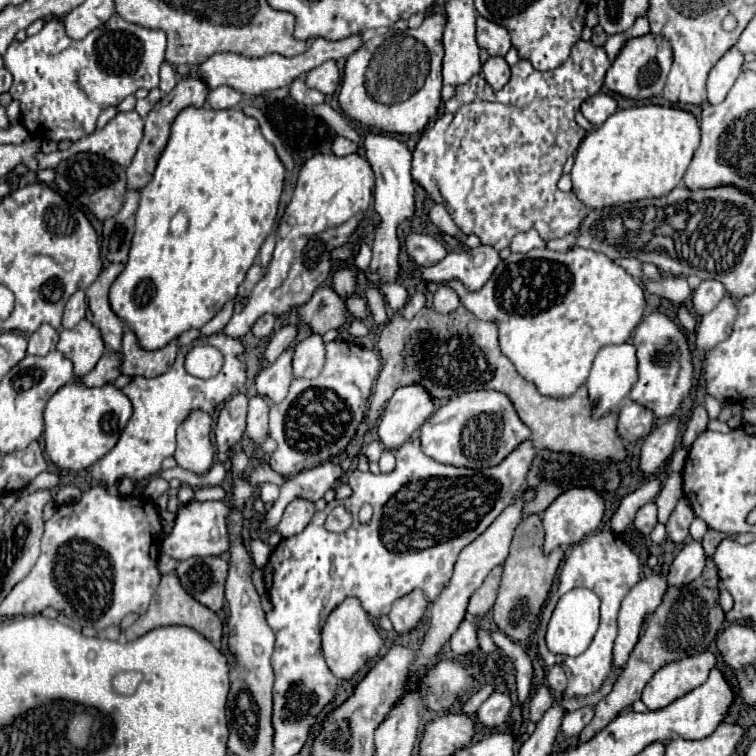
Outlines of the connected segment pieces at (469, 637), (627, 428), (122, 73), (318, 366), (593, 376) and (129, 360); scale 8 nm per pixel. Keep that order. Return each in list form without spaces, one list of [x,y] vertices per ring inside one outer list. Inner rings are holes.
[[[465,618],[463,624],[459,626],[459,630],[451,636],[449,640],[451,650],[457,656],[467,656],[467,654],[475,654],[479,650],[479,642],[477,642],[477,626],[471,618]]]
[[[631,402],[631,404],[623,406],[623,414],[619,410],[619,428],[617,428],[617,432],[625,442],[635,442],[639,438],[649,436],[653,426],[655,426],[653,412],[645,406],[641,406],[641,404]]]
[[[117,14],[111,16],[103,26],[89,32],[83,40],[71,40],[65,34],[61,20],[49,20],[43,30],[35,36],[27,36],[23,42],[13,40],[3,54],[5,68],[13,74],[13,86],[9,94],[21,102],[23,124],[29,134],[37,140],[79,140],[95,130],[97,116],[135,94],[139,88],[155,88],[159,84],[159,66],[165,60],[165,32],[149,30],[131,22],[125,22]]]
[[[311,334],[297,342],[293,356],[293,374],[297,378],[313,378],[323,370],[325,342],[319,334]]]
[[[621,342],[621,344],[611,344],[599,350],[591,374],[587,378],[587,388],[589,388],[589,398],[595,404],[593,416],[605,416],[613,410],[619,410],[619,402],[629,394],[633,384],[637,382],[637,350],[631,342]]]
[[[127,330],[123,334],[123,366],[121,372],[129,376],[159,376],[169,370],[173,364],[177,352],[179,352],[179,340],[171,340],[167,346],[159,350],[143,350],[139,346],[137,336]]]

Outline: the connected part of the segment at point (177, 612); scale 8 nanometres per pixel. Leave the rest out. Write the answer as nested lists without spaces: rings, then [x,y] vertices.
[[[169,572],[169,574],[163,574],[161,576],[161,582],[157,586],[157,592],[155,592],[155,602],[151,602],[149,610],[137,618],[137,622],[125,630],[125,636],[127,640],[135,640],[137,636],[143,636],[145,632],[153,630],[153,628],[159,628],[159,626],[169,626],[169,624],[183,624],[183,626],[191,626],[195,628],[199,634],[203,634],[207,640],[211,640],[213,644],[219,644],[221,640],[221,634],[223,634],[223,624],[219,620],[219,616],[205,608],[201,602],[197,602],[193,596],[189,596],[185,592],[185,588],[181,586],[179,582],[179,576],[175,572]]]

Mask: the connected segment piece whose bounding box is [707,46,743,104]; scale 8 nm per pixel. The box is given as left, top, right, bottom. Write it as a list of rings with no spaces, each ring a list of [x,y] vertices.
[[[733,46],[725,56],[713,66],[707,78],[707,94],[709,94],[709,104],[719,104],[725,100],[727,92],[735,84],[743,64],[743,54]]]

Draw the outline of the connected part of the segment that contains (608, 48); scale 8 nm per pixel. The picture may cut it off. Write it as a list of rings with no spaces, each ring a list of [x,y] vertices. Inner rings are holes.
[[[623,32],[623,34],[613,34],[613,36],[607,36],[607,42],[605,42],[605,52],[607,56],[613,60],[617,56],[617,52],[621,50],[621,44],[625,44],[625,40],[631,38],[629,32]]]

